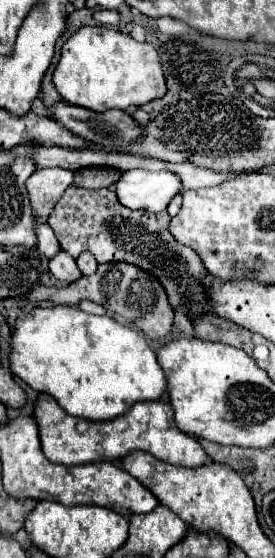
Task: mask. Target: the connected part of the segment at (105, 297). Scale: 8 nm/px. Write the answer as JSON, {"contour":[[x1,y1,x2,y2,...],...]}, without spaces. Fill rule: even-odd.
{"contour":[[127,262,99,264,95,274,81,276,75,284,69,284,65,288,35,286,21,300,23,302,51,300,55,304,69,304,69,306,75,306,81,300,91,300,91,302,97,302,97,304,105,306,109,312,123,316,127,322,135,324,149,338,163,338,171,332,171,326,173,326,173,310,167,302,165,290,157,282,157,278,153,278,151,274,147,274,141,268,137,268,133,264,127,264]]}

